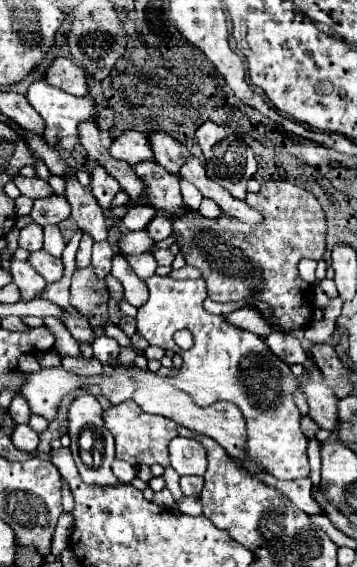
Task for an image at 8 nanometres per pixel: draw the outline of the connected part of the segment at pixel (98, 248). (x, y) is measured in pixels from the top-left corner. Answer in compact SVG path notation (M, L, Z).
M104 240L104 242L94 242L92 248L92 268L100 280L104 280L110 274L112 268L112 254L114 248Z

